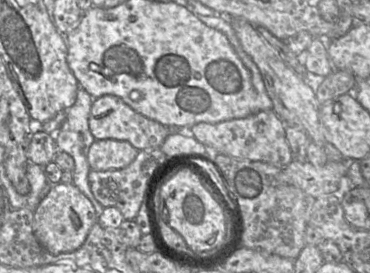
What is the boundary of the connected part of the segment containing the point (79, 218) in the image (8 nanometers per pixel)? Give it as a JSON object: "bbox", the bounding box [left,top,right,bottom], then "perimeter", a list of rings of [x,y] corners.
{"bbox":[33,183,97,255],"perimeter":[[[73,183],[51,185],[33,214],[33,232],[41,246],[53,255],[77,250],[97,222],[90,200]]]}

